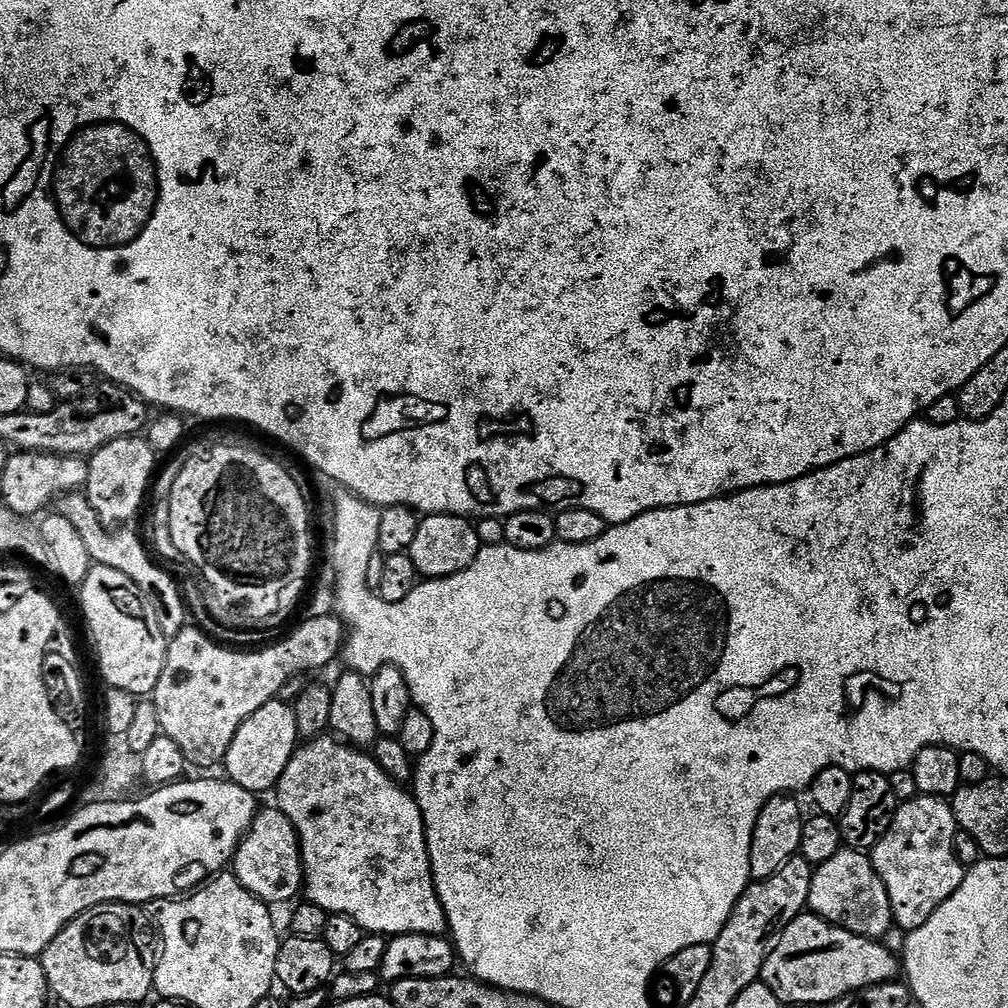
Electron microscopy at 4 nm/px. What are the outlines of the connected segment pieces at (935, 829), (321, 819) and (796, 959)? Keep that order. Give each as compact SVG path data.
M916 795L913 800L903 801L897 807L891 826L886 830L883 838L874 845L870 859L878 878L886 886L886 894L890 898L892 919L897 929L901 928L904 934L918 930L930 922L934 910L946 902L962 886L964 881L965 865L961 864L956 856L956 834L958 825L952 813L951 803L938 796Z
M325 734L317 739L301 743L296 753L290 758L279 784L274 789L275 803L281 812L290 818L290 822L296 828L300 839L300 857L304 863L304 888L306 889L306 900L309 904L322 906L329 914L337 916L349 916L358 922L358 926L365 933L375 934L385 938L401 936L402 934L430 934L431 936L443 936L448 932L448 919L444 913L442 902L436 893L436 883L432 877L432 863L428 857L428 838L424 834L424 826L420 819L420 808L416 805L416 797L407 787L401 786L382 770L382 766L376 761L375 755L366 753L359 747L344 742L344 756L352 760L352 776L342 778L342 742Z
M801 914L784 927L773 943L760 980L776 995L781 1005L820 1004L842 998L871 984L886 984L897 979L902 964L887 948L887 943L867 940L844 928L837 928L815 914Z

